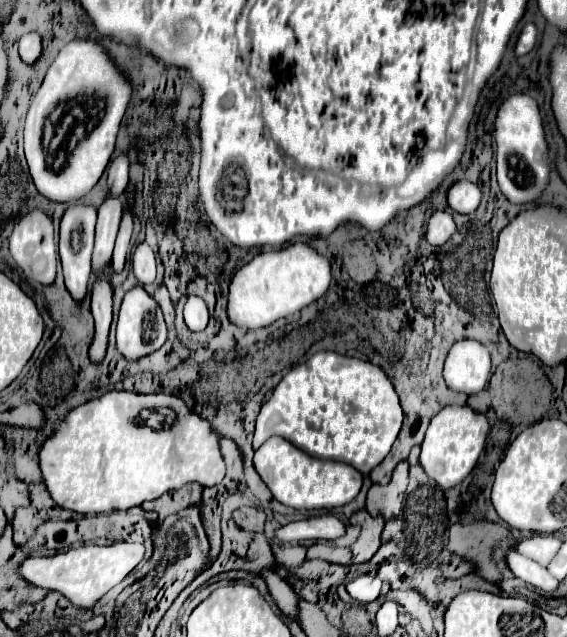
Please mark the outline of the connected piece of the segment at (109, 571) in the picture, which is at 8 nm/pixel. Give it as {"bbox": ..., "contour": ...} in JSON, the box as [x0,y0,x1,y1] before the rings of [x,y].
{"bbox":[20,541,144,609],"contour":[[[118,541],[112,545],[84,545],[54,557],[30,557],[22,563],[20,575],[38,587],[64,593],[80,609],[94,609],[98,599],[118,585],[142,561],[142,555],[144,545],[140,543]]]}

